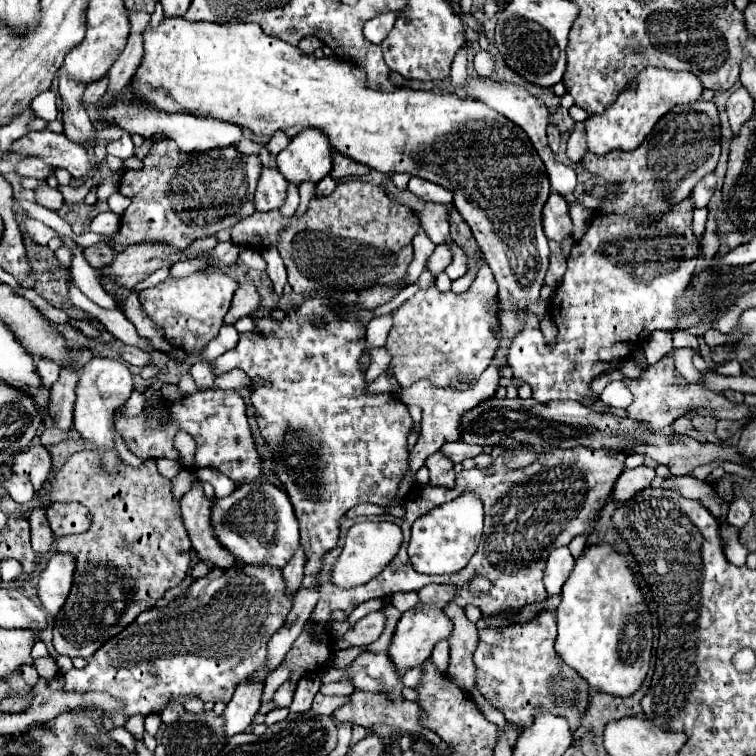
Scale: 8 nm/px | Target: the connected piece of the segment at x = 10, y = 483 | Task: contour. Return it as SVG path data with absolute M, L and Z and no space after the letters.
M12 474L6 482L4 482L8 494L12 496L14 502L18 504L28 504L32 498L34 498L34 488L32 488L32 482L28 482L28 478L24 476L18 476L18 474Z

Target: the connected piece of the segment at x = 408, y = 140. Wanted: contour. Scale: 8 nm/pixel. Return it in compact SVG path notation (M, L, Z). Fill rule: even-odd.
M182 16L162 18L158 28L150 24L144 28L144 58L136 74L130 80L134 100L148 108L164 112L186 112L194 116L218 118L224 122L250 128L256 134L272 136L276 130L284 130L288 138L296 136L302 128L320 128L336 150L354 158L378 172L406 172L426 178L444 186L454 194L454 208L472 228L472 234L498 282L500 302L500 344L490 366L478 378L478 382L466 390L442 390L430 386L430 382L416 382L414 386L400 390L398 398L404 404L416 404L422 408L422 434L408 458L410 474L400 482L396 496L406 496L412 488L414 472L424 466L424 460L438 452L444 442L460 440L460 418L480 402L494 396L500 386L500 364L506 362L508 342L524 328L524 314L528 308L518 308L518 302L538 302L544 274L550 264L548 238L542 228L542 208L550 196L548 172L536 154L530 138L524 134L520 142L504 142L504 116L496 114L484 102L458 94L416 92L410 88L398 88L394 92L372 90L364 86L364 72L352 62L342 58L316 58L302 52L298 46L284 44L274 36L266 36L258 24L214 24L214 22L190 22Z

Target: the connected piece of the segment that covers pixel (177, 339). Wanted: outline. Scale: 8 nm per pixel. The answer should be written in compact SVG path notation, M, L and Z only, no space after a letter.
M204 270L186 278L168 276L162 284L142 290L140 304L150 320L164 330L164 338L176 346L182 346L188 354L200 352L220 330L222 320L230 308L238 282L224 272Z

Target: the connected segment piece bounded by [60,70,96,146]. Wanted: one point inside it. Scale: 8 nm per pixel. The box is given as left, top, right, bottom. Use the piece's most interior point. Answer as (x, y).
(77, 126)

